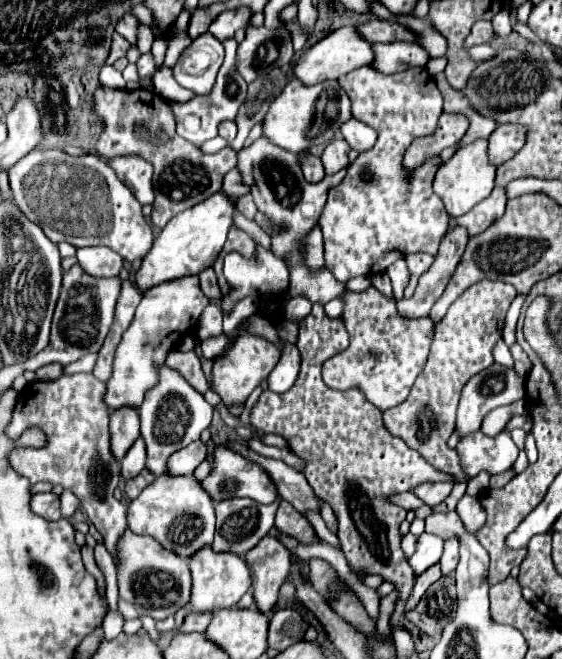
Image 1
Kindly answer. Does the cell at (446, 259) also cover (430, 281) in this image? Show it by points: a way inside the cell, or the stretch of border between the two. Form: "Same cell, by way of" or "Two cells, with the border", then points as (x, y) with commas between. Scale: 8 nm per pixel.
Same cell, by way of (441, 271)

